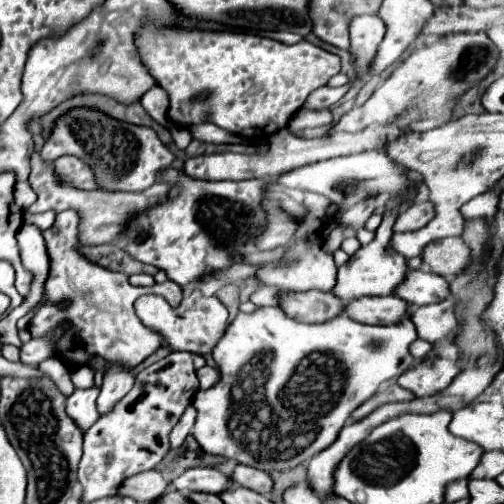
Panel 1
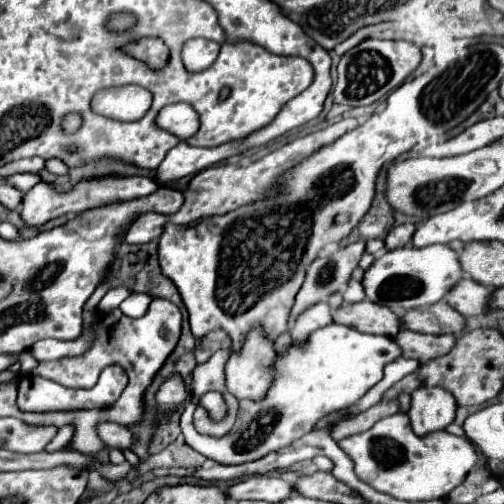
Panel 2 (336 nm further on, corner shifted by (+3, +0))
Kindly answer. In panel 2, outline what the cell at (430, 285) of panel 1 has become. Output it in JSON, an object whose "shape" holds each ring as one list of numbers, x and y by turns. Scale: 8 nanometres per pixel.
{"shape":[[461,280,447,292,445,302,463,316,475,316,489,310,487,298,489,298,489,290,485,286,473,280]]}

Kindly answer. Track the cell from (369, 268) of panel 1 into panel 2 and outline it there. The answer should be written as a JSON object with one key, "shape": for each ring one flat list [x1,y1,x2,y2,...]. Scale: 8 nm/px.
{"shape":[[437,244,427,248,401,246,395,250,387,250,365,270,361,284,367,300,387,306,389,310,401,316,411,308,429,306,443,300,447,290,455,286,459,280,461,280,461,266,457,262,457,252,453,252,445,244]]}

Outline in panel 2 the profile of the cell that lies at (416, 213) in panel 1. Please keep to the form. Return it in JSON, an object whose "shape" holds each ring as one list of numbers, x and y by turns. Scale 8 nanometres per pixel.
{"shape":[[401,224,401,226,393,226,385,238,385,248,397,248,397,246,405,246,411,242,413,232,415,232,415,224]]}

